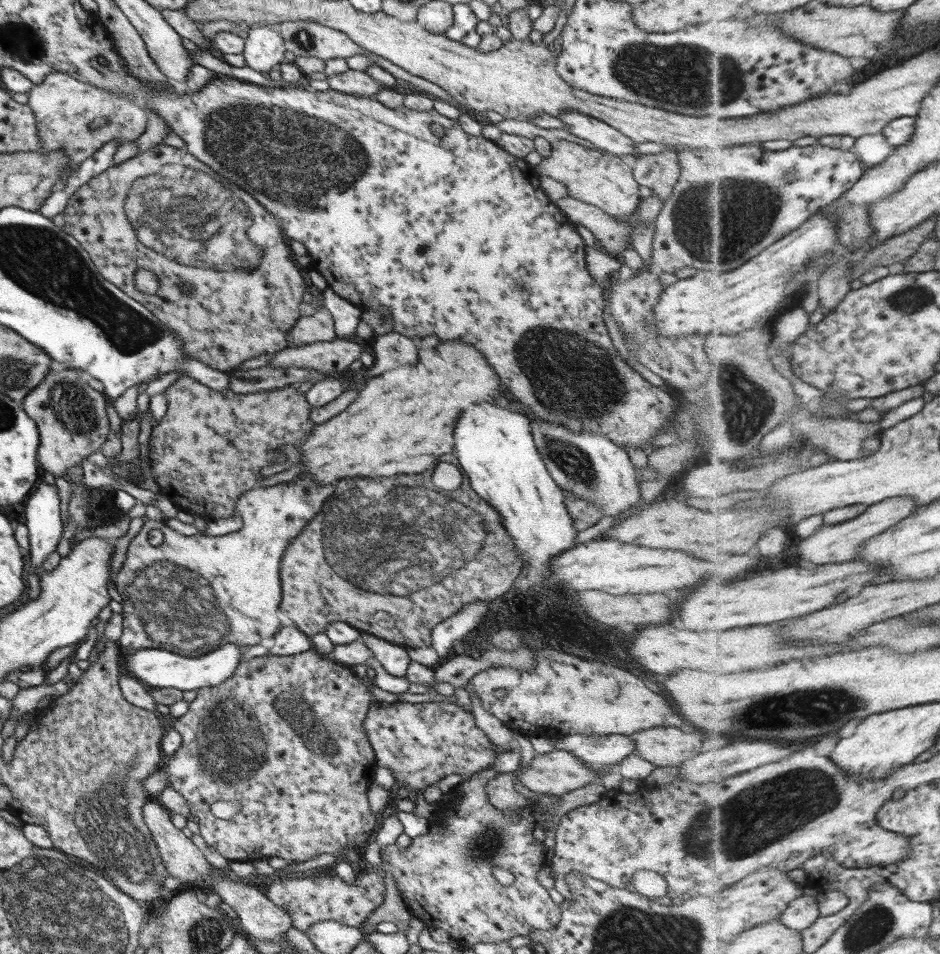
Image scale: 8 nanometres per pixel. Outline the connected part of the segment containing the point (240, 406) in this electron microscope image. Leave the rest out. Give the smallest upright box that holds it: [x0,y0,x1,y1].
[148,375,314,520]

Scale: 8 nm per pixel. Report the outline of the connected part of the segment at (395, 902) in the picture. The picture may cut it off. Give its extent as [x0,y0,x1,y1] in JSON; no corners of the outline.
[360,875,412,937]

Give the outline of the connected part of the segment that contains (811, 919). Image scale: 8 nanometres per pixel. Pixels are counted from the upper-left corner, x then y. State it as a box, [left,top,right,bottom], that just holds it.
[780,895,821,931]

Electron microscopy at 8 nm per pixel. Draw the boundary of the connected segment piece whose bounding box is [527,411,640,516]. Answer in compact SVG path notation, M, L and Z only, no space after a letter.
M531 411L527 417L538 453L561 489L593 502L603 516L622 516L640 500L635 467L623 447L600 436L600 433L574 432L565 426L542 420Z

